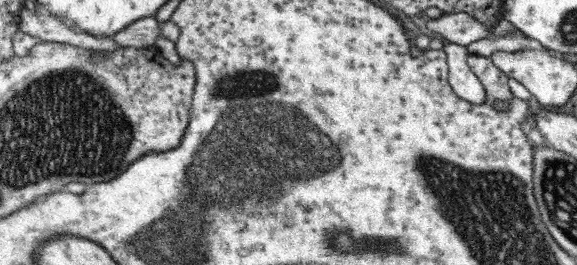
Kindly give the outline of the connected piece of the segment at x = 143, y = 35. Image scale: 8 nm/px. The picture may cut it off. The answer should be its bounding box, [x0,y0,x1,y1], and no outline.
[111,17,161,48]

